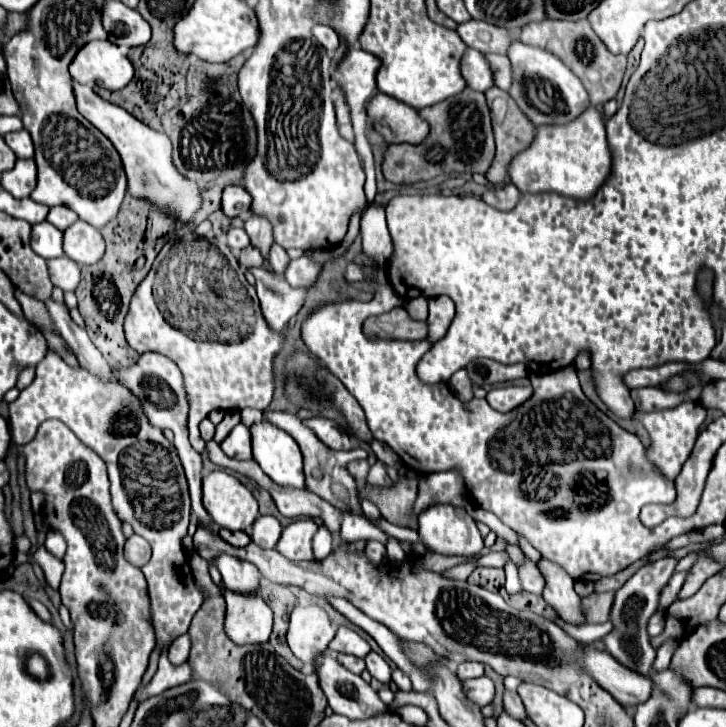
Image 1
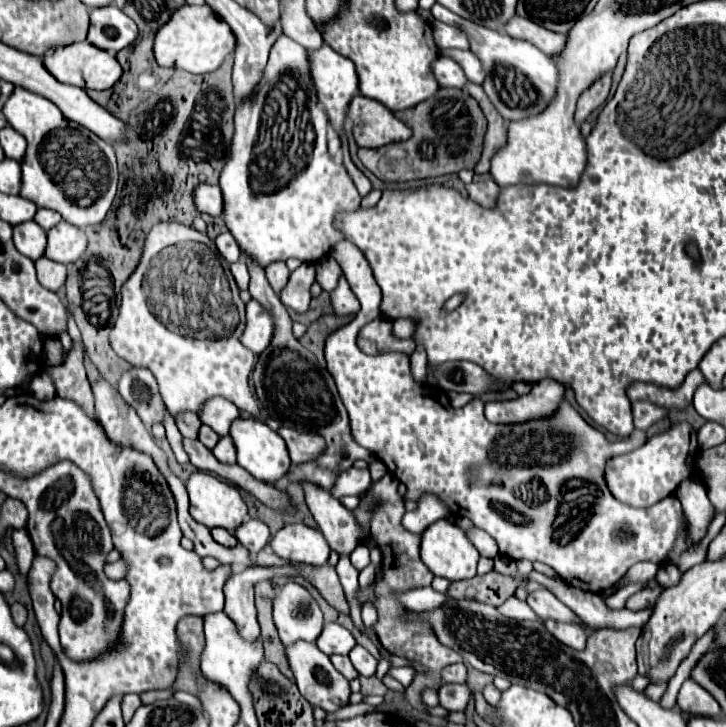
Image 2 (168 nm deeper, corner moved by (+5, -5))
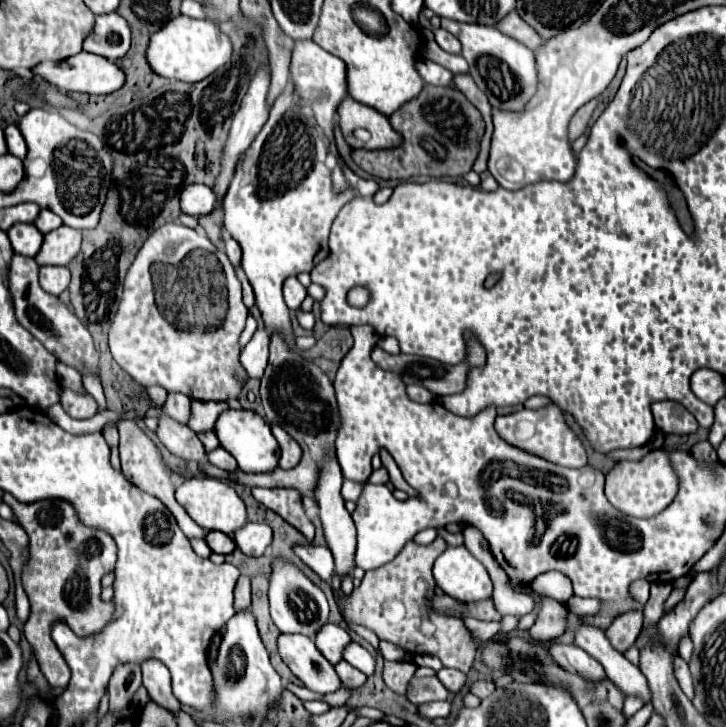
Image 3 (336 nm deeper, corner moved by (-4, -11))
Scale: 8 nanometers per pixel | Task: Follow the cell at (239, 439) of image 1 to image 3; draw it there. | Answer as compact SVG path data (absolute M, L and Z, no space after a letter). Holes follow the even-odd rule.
M221 447L215 449L215 451L209 451L209 453L207 453L207 459L209 459L209 463L213 463L213 465L217 465L217 467L221 467L221 469L237 471L235 457L231 457L231 453L225 451L225 449L221 449Z

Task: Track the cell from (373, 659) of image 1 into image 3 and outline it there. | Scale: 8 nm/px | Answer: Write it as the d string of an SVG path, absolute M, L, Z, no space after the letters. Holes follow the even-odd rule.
M349 643L347 649L343 651L343 659L349 661L353 667L357 667L359 671L363 671L367 677L371 677L375 673L375 659L371 657L371 653L361 647L359 643Z

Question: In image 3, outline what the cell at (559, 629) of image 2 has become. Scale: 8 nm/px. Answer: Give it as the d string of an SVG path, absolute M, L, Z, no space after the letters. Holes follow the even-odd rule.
M553 641L549 651L551 651L553 659L567 671L577 671L577 673L581 673L589 679L595 679L595 681L603 679L603 675L605 675L599 661L593 659L591 655L587 655L587 651L583 651L581 647L575 647L573 643L565 645L565 643Z

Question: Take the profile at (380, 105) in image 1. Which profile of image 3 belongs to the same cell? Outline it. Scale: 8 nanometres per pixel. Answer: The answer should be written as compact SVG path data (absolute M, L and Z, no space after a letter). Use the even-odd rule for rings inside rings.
M351 97L339 105L339 127L353 149L391 149L403 143L383 113Z

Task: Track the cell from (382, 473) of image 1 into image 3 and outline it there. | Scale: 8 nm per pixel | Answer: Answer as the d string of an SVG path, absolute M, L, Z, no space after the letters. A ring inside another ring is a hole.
M411 539L391 563L367 571L361 585L355 587L351 595L337 591L335 599L347 623L371 629L379 639L405 649L409 657L433 655L441 659L443 667L455 667L467 673L475 659L475 645L471 643L467 627L461 619L441 615L433 607L437 585L431 575L431 567L445 547L447 543L443 539L435 539L431 545L419 545Z

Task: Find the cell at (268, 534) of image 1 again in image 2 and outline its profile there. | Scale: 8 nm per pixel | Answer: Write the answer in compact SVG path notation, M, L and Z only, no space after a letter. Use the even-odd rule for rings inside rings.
M246 519L236 531L234 537L240 545L244 545L252 555L256 555L268 541L270 531L268 525L264 525L260 519Z

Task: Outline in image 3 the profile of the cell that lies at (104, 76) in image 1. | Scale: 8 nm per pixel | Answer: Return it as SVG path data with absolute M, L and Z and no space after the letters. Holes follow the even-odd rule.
M81 51L79 55L67 57L57 63L43 61L33 71L37 77L47 79L51 85L55 85L67 93L79 91L79 93L91 93L91 95L107 95L107 93L113 93L125 85L125 73L113 61L103 59L101 55L91 55L87 51Z

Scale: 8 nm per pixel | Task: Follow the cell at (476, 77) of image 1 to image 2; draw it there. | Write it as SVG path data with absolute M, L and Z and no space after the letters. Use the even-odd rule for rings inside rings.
M438 57L432 65L430 65L436 81L440 87L458 87L462 89L466 85L466 75L462 71L462 67L458 63L454 63L448 57Z

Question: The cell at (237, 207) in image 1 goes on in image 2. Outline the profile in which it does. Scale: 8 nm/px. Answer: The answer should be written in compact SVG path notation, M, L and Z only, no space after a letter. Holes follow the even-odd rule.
M206 183L196 185L192 191L192 197L194 197L194 207L200 213L208 213L212 217L222 215L222 193L218 187L206 185Z

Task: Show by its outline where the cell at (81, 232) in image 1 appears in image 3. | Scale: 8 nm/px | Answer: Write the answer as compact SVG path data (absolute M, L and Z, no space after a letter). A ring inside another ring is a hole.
M61 225L59 229L45 235L43 247L37 253L35 261L39 265L67 265L81 247L81 231Z

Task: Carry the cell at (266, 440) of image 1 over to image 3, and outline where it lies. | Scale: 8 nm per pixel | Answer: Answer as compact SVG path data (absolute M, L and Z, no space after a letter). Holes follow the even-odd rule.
M229 409L219 415L215 423L215 433L219 435L221 447L237 459L243 473L271 473L279 467L279 443L275 441L271 427L257 413L245 409Z

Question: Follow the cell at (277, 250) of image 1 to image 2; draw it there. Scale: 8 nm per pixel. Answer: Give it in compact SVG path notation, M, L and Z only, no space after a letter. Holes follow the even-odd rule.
M278 261L278 263L266 267L266 277L268 277L268 281L270 281L270 287L280 295L280 291L282 291L282 289L286 287L286 283L288 283L290 271L288 271L286 263Z

